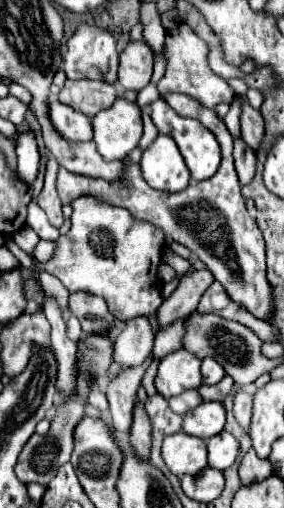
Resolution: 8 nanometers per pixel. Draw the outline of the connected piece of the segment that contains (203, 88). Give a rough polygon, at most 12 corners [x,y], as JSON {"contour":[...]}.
{"contour":[[191,26],[167,32],[159,94],[183,92],[207,108],[233,88],[207,62]]}

